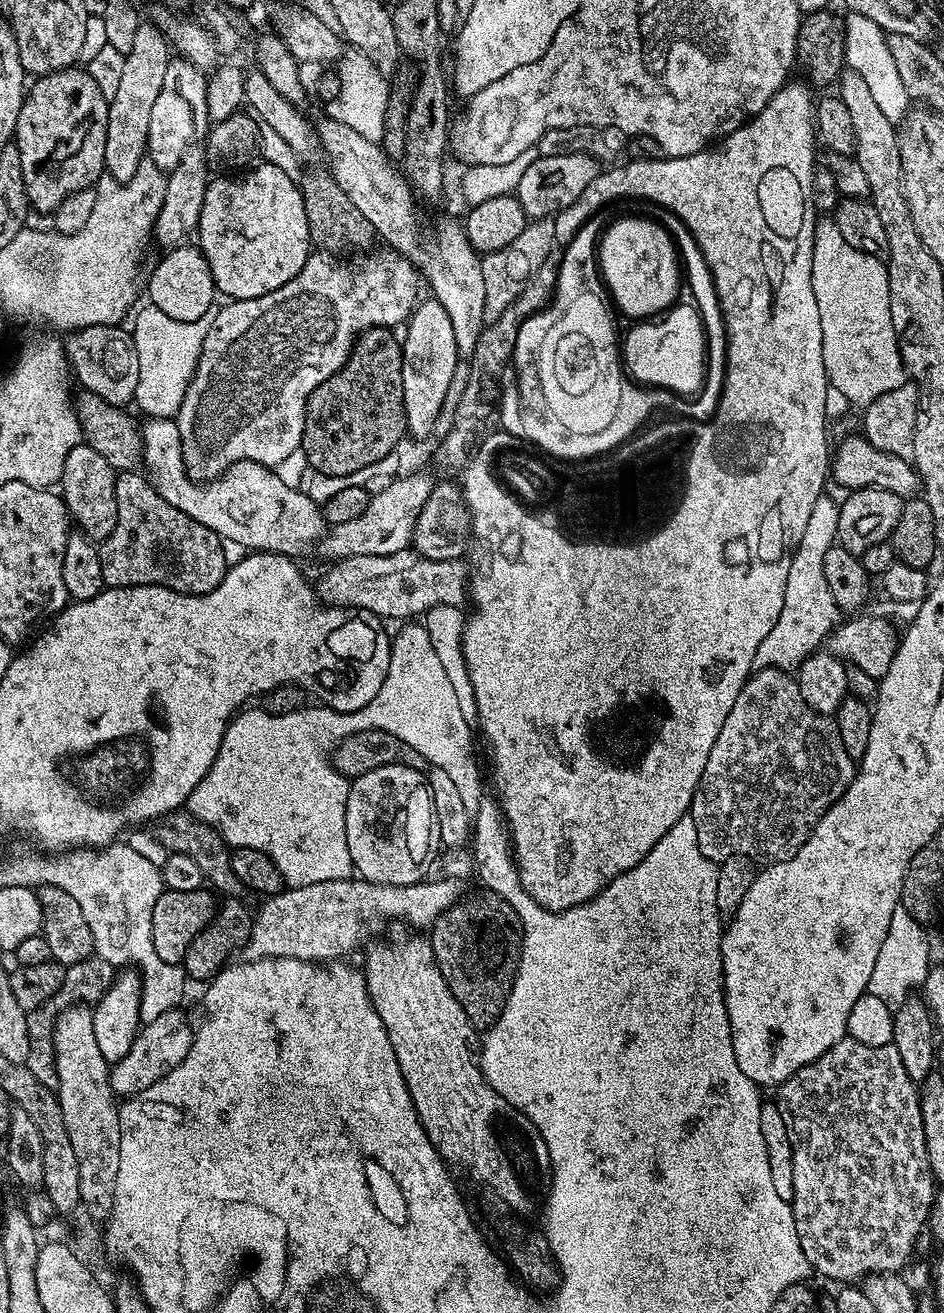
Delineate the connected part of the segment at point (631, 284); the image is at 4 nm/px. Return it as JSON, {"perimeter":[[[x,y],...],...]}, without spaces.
{"perimeter":[[[629,198],[605,204],[600,209],[598,226],[600,226],[600,233],[604,236],[602,242],[598,242],[598,244],[602,244],[604,286],[610,290],[616,303],[615,311],[621,312],[623,322],[654,322],[660,308],[670,300],[670,296],[674,292],[694,310],[696,318],[706,316],[706,311],[701,308],[700,299],[697,299],[693,289],[688,260],[685,259],[684,248],[681,248],[680,240],[658,218],[658,214],[650,212],[649,203],[637,202]]]}

